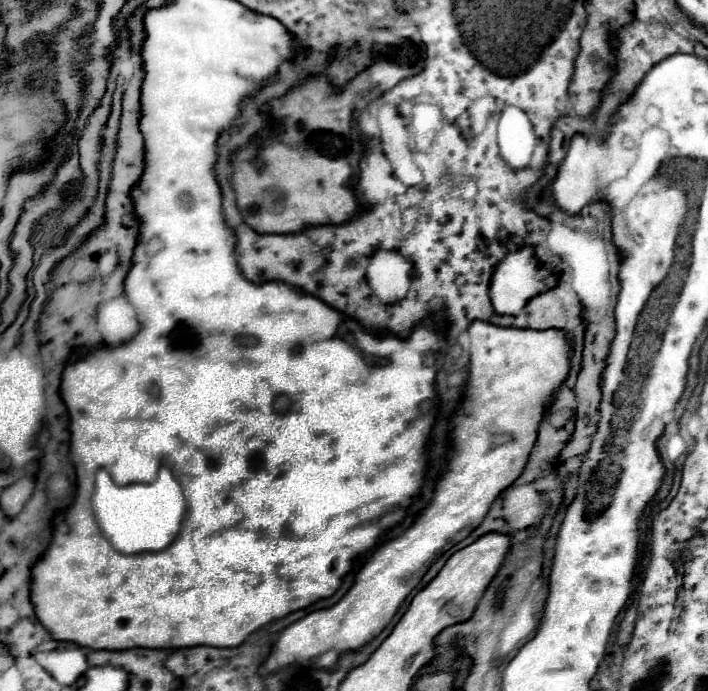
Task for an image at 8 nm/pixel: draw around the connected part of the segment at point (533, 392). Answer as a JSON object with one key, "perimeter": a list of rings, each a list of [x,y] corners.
{"perimeter":[[[474,321],[468,329],[468,335],[470,335],[470,373],[468,373],[466,401],[458,407],[456,415],[452,417],[454,449],[450,453],[448,471],[438,481],[430,505],[424,509],[424,513],[414,521],[414,525],[406,533],[376,549],[376,553],[358,571],[352,589],[334,607],[312,611],[300,621],[286,627],[274,641],[272,653],[262,665],[260,673],[264,675],[272,673],[290,663],[300,663],[304,667],[314,665],[322,669],[332,669],[336,667],[338,657],[344,651],[358,649],[366,645],[370,639],[374,639],[392,621],[394,613],[408,597],[408,593],[420,583],[422,575],[428,571],[432,561],[436,561],[446,549],[468,537],[468,533],[482,523],[492,501],[522,475],[528,463],[528,455],[536,443],[544,411],[550,407],[552,399],[556,397],[556,391],[560,391],[564,379],[570,373],[572,339],[568,339],[568,335],[564,335],[564,331],[560,329],[532,331],[516,327],[498,327],[484,321]]]}

